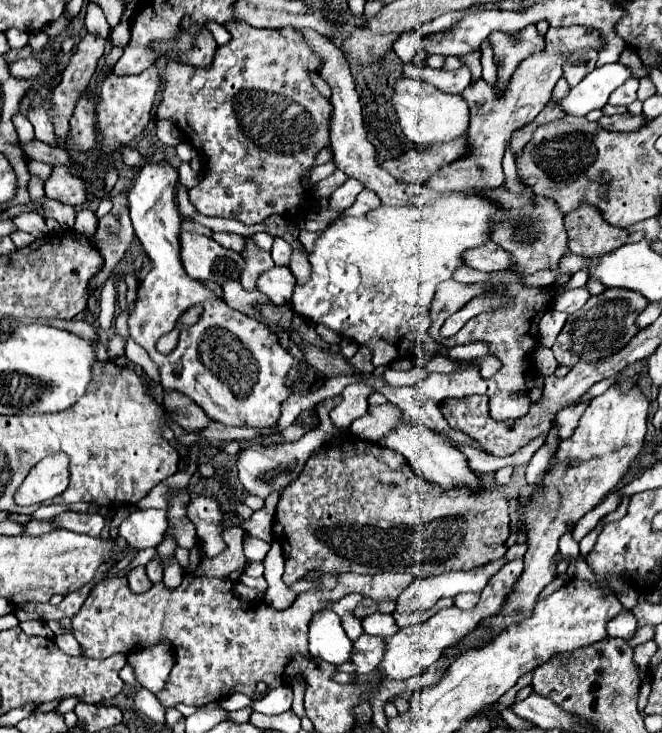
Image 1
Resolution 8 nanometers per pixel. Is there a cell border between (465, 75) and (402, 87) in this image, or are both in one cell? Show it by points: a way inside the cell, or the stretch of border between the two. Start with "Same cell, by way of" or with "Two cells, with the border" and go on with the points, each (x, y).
Two cells, with the border (403, 74), (407, 75), (408, 77), (426, 80), (429, 84), (432, 84), (434, 87), (437, 87), (439, 90), (442, 90), (447, 94), (460, 95)

